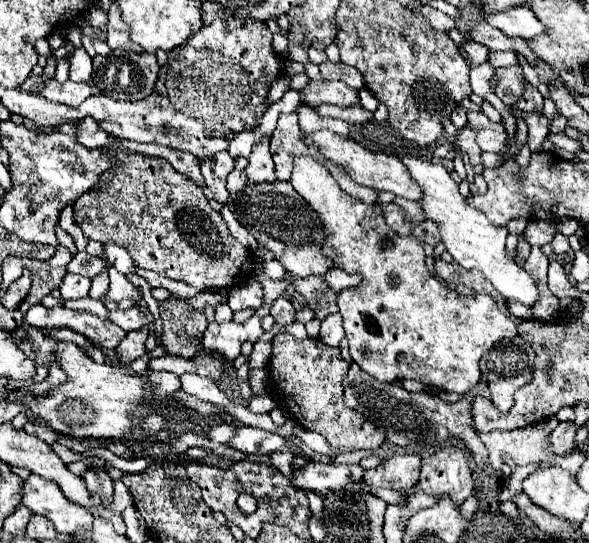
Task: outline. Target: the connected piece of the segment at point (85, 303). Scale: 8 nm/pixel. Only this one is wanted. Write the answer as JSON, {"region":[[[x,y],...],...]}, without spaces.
{"region":[[[54,290],[52,296],[54,296],[56,300],[60,300],[62,306],[66,306],[66,308],[72,308],[72,310],[88,310],[88,312],[96,312],[98,316],[108,318],[108,310],[104,308],[104,304],[102,304],[100,300],[92,300],[92,298],[88,298],[88,296],[86,296],[86,298],[80,298],[80,300],[62,300],[60,290]]]}

